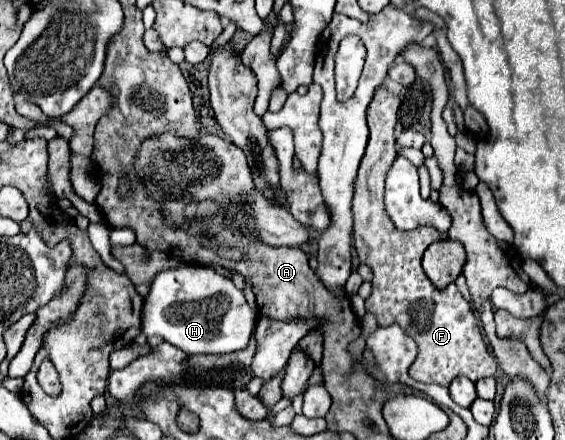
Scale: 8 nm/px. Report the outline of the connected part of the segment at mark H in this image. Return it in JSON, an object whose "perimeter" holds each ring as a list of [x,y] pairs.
{"perimeter":[[[202,265],[166,269],[158,273],[150,285],[150,293],[144,299],[144,307],[142,307],[142,331],[148,337],[160,335],[164,341],[182,349],[186,355],[198,355],[198,353],[222,355],[222,353],[242,351],[248,347],[248,341],[254,335],[256,321],[258,321],[258,311],[256,307],[248,305],[244,293],[228,277]]]}

